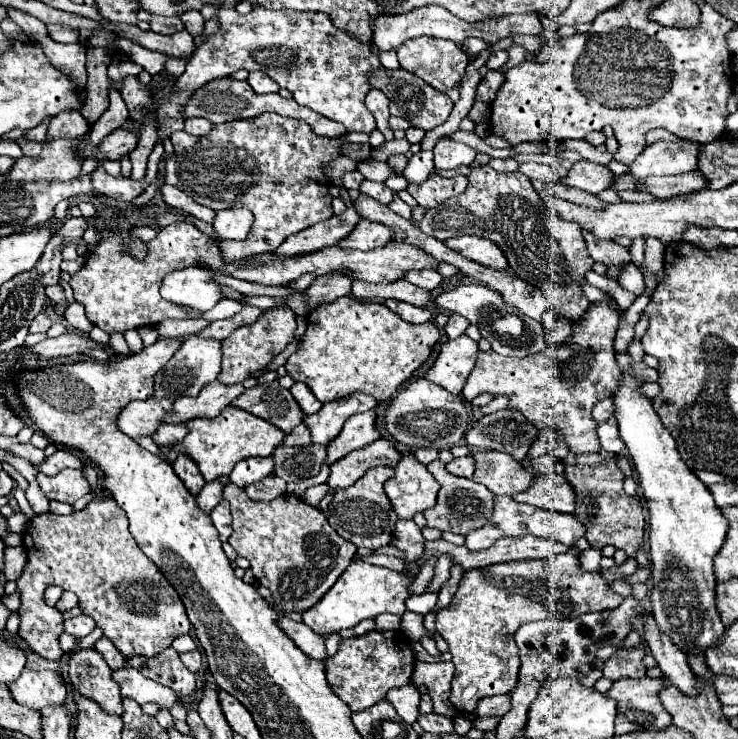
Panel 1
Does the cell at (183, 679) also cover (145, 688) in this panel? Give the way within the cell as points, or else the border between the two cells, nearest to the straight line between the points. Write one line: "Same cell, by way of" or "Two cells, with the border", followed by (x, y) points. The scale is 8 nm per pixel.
Two cells, with the border (127, 666), (138, 669), (144, 677), (168, 687), (168, 689), (176, 693), (180, 701)

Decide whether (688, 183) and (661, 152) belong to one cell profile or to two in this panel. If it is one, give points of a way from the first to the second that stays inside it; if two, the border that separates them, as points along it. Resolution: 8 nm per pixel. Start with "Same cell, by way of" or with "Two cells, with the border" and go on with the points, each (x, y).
Two cells, with the border (643, 183), (647, 178), (650, 178), (651, 176), (661, 177), (688, 174), (689, 172), (695, 171), (698, 168)

